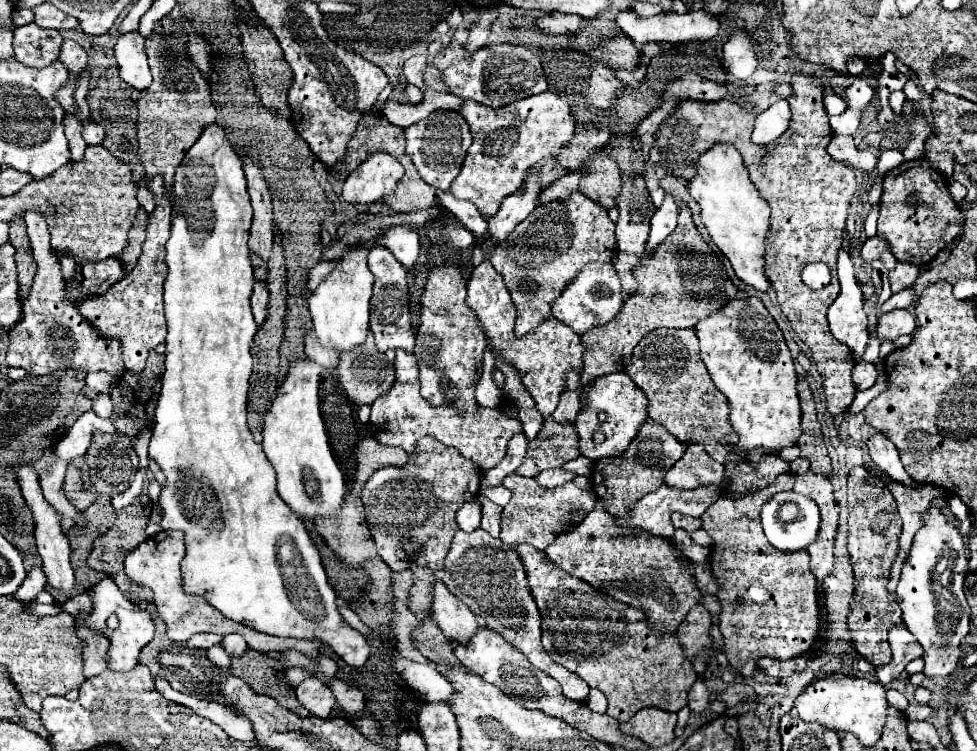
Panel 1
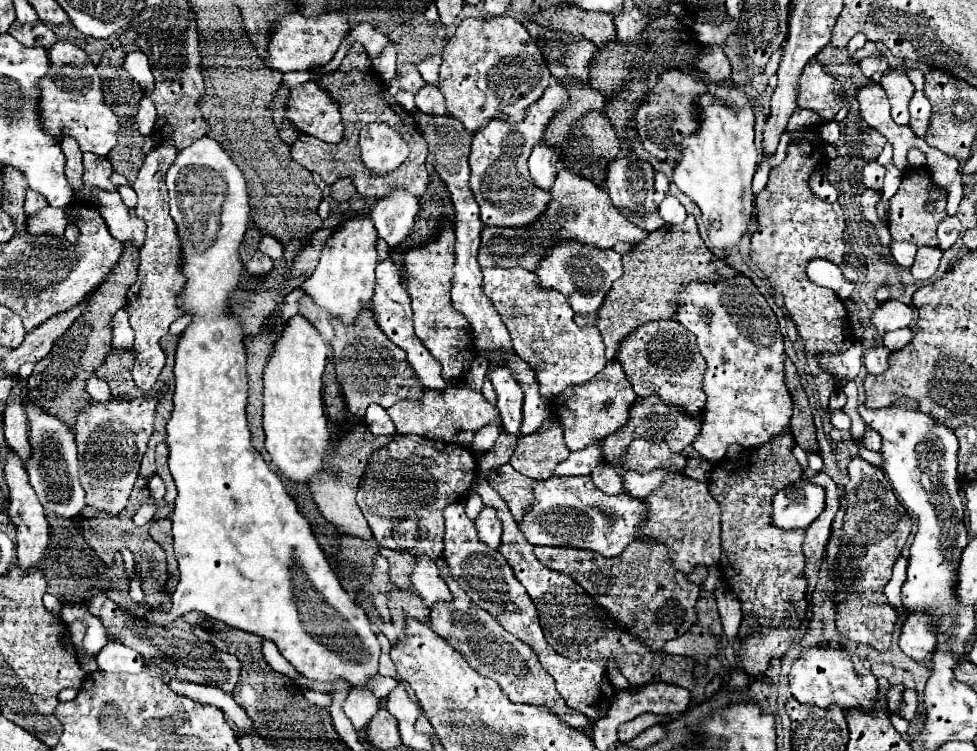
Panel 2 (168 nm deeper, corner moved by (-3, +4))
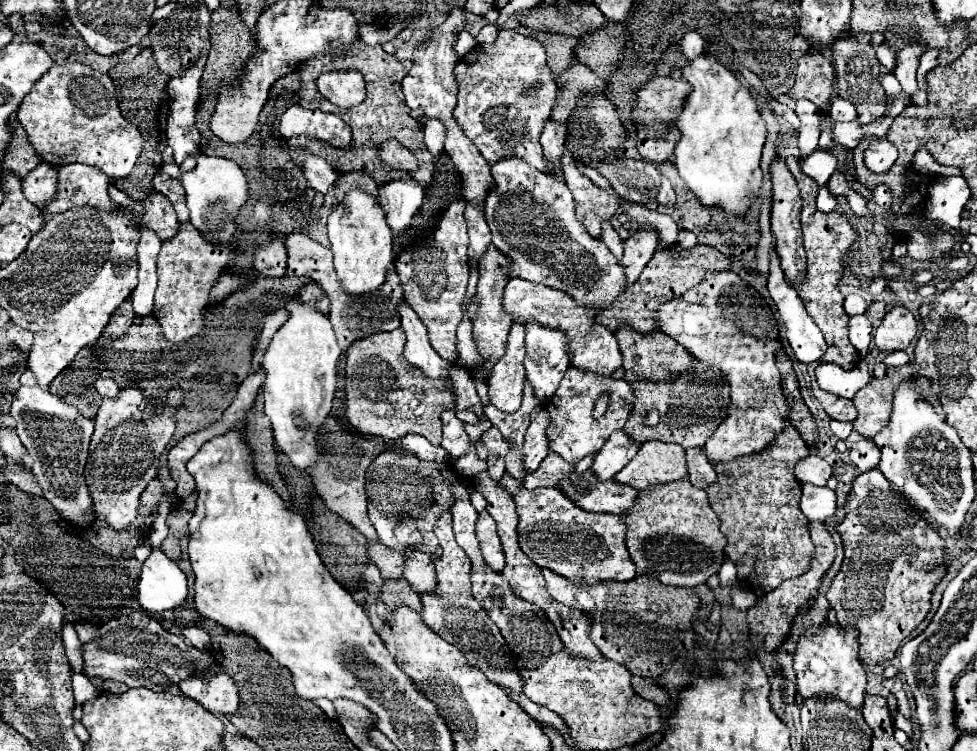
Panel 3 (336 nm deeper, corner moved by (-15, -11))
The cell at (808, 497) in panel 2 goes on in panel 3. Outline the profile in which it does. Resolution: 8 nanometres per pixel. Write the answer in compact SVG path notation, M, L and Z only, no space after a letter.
M803 484L799 508L809 522L825 522L829 516L835 516L837 494L827 486Z

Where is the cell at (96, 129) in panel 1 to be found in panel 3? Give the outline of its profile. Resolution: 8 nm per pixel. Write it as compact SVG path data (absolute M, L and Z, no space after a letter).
M81 62L55 64L25 96L17 118L35 150L43 156L43 162L55 166L69 162L95 166L113 180L129 176L143 148L137 126L123 120L111 76Z

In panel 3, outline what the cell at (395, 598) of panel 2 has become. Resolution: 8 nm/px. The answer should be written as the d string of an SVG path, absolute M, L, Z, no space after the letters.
M405 578L399 580L387 580L387 588L383 588L383 596L381 600L385 602L387 610L393 610L393 604L405 604L409 608L413 608L415 612L421 612L421 598L417 592L411 590L411 586L407 584Z

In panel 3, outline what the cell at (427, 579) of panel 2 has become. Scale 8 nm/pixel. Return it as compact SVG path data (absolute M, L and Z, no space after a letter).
M411 552L405 562L405 580L411 584L411 588L423 596L433 592L437 588L437 574L435 574L435 564L429 554L423 552Z

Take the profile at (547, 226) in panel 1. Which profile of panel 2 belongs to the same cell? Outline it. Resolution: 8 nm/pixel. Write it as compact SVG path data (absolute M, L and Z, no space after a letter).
M567 169L557 173L557 179L551 187L551 205L545 215L539 217L533 225L525 229L501 229L501 227L485 227L481 233L479 245L479 265L481 267L523 267L527 271L535 271L543 253L561 239L577 239L581 243L591 243L599 249L611 249L619 242L637 243L645 238L645 231L631 225L623 219L623 215L611 205L609 193L595 185L593 181L579 177Z

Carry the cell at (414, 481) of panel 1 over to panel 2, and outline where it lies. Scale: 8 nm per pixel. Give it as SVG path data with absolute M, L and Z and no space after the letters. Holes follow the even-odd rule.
M395 435L393 441L385 445L385 449L377 449L371 455L359 483L357 505L361 507L373 531L373 537L379 543L393 537L401 551L411 551L417 545L419 533L419 545L421 549L425 547L423 553L429 555L431 559L439 559L443 553L445 533L443 509L445 505L463 499L463 495L467 493L469 485L475 479L475 471L477 461L469 447L433 441L419 435ZM425 529L433 539L423 541L421 533Z

